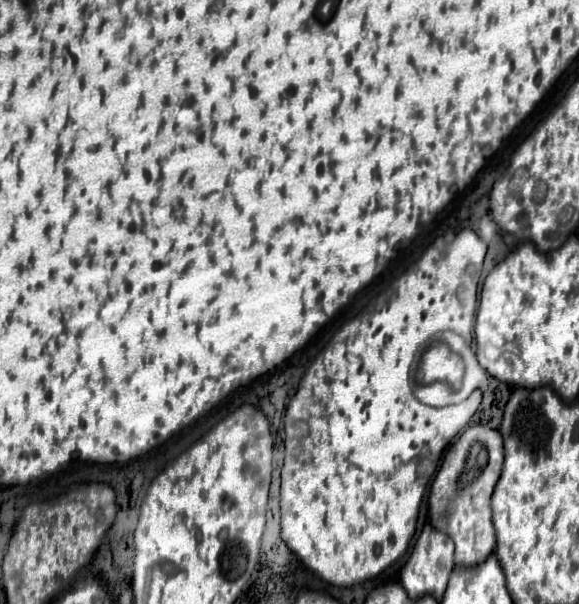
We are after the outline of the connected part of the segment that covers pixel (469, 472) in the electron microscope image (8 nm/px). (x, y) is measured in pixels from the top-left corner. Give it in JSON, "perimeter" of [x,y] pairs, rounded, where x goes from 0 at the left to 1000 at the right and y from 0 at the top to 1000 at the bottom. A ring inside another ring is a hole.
{"perimeter":[[[817,704],[807,707],[775,740],[762,776],[755,783],[755,790],[748,793],[744,803],[744,816],[741,816],[741,853],[744,853],[744,866],[755,879],[775,886],[786,899],[786,932],[789,935],[803,935],[803,939],[817,939],[838,929],[838,922],[845,916],[851,916],[855,909],[855,889],[851,889],[851,856],[848,856],[848,843],[845,843],[845,829],[851,820],[851,806],[865,786],[865,773],[869,773],[869,727],[865,717],[858,710],[845,710],[841,704]]]}

